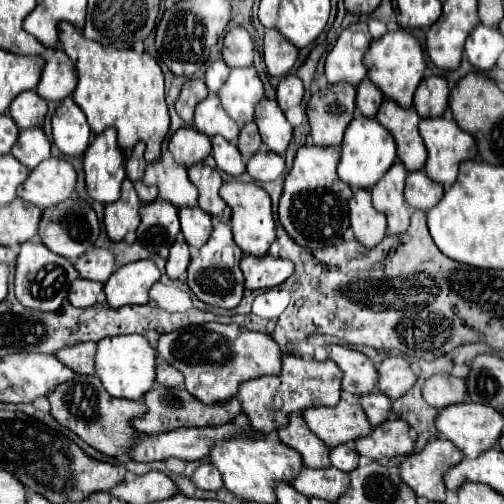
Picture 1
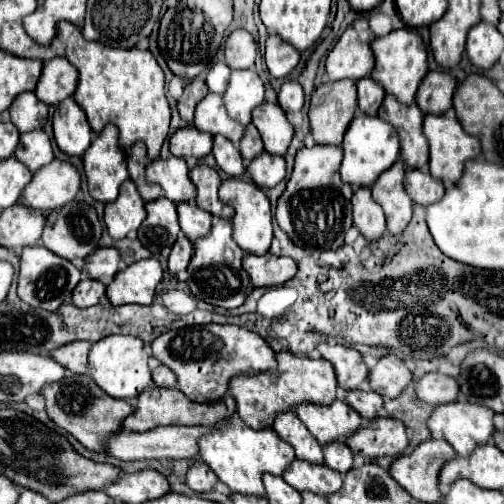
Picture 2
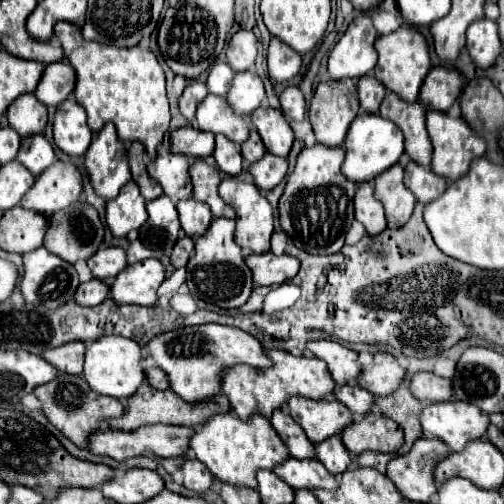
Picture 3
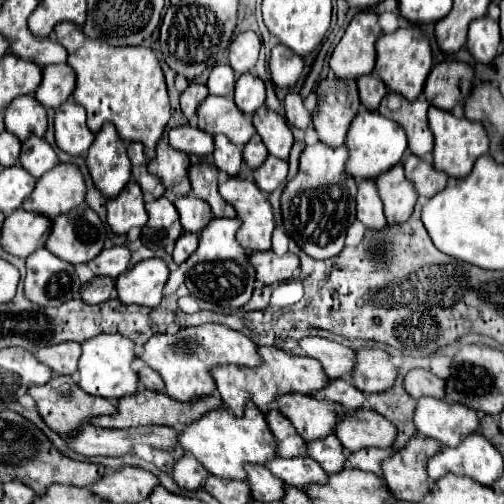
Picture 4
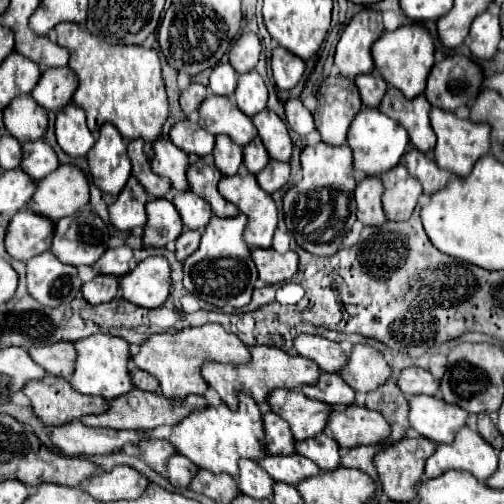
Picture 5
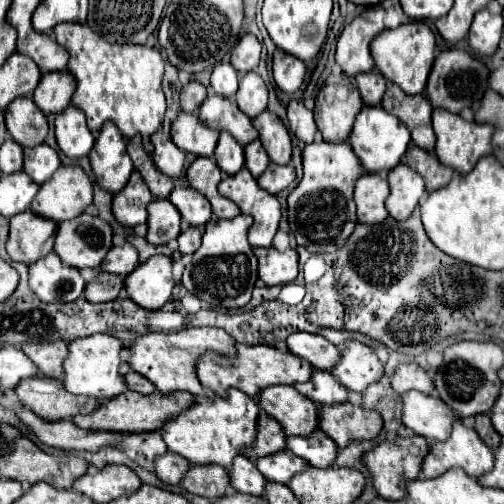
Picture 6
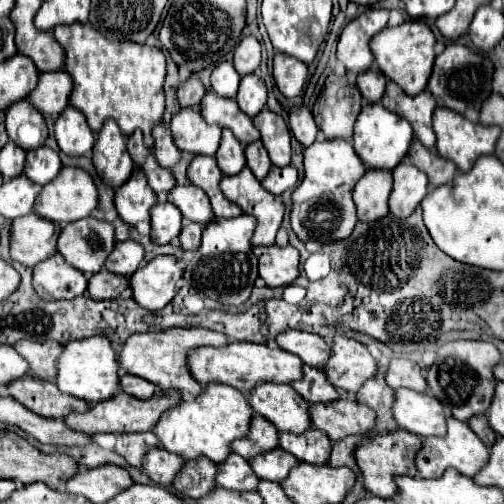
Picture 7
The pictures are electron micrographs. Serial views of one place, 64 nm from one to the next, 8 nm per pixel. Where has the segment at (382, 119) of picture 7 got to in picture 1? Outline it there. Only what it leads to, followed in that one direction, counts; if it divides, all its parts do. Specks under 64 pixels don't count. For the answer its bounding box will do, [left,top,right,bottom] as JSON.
[338,114,396,190]

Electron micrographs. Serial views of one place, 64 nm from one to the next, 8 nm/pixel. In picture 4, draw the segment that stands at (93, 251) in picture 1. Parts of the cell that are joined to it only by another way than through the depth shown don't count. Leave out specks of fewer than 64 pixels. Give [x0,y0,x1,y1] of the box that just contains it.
[88,246,130,278]

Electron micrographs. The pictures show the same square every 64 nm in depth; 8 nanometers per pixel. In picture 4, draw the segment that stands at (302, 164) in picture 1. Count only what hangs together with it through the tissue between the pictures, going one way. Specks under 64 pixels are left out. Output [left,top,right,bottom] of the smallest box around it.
[282,142,356,260]

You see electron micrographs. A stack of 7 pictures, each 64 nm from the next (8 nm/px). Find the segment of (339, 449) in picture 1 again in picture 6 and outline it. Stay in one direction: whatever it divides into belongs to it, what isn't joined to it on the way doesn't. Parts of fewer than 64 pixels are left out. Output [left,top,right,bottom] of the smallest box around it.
[288,430,336,468]

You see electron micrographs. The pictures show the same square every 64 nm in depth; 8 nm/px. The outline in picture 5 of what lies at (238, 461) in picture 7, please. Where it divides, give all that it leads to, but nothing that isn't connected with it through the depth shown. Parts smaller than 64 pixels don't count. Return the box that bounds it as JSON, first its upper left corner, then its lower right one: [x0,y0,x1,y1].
[238,460,276,498]

